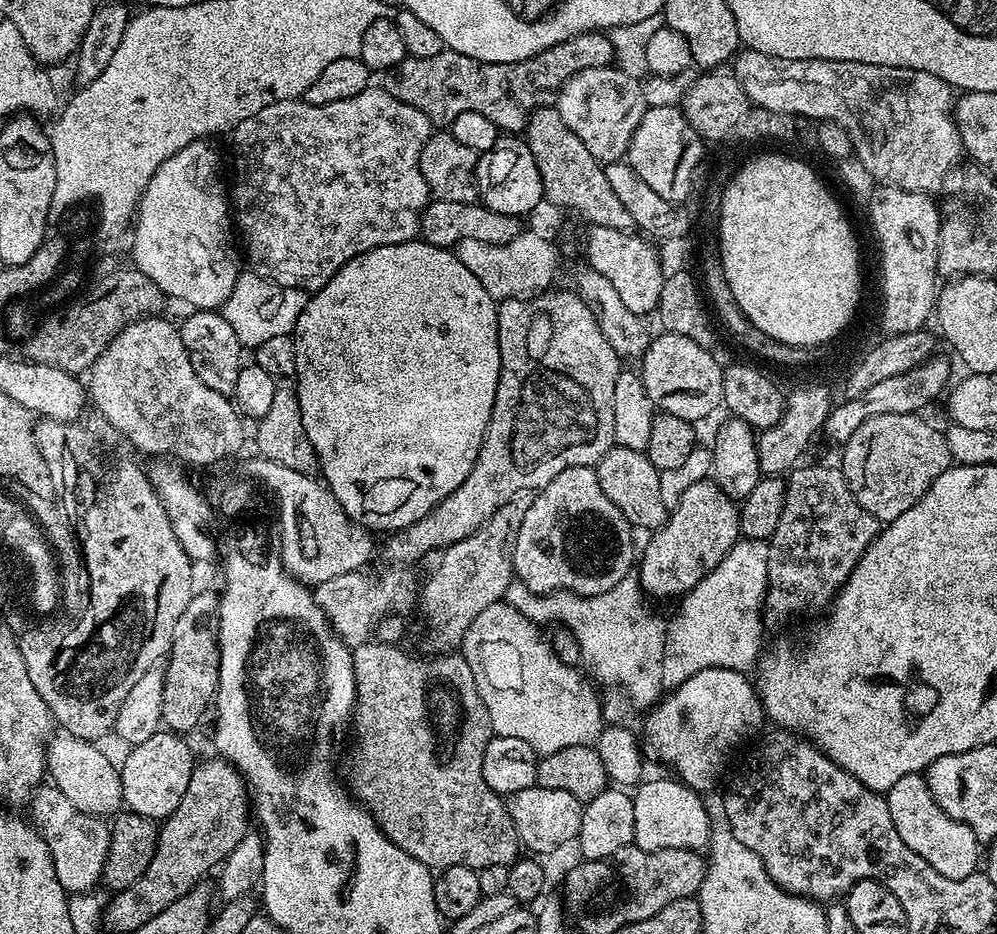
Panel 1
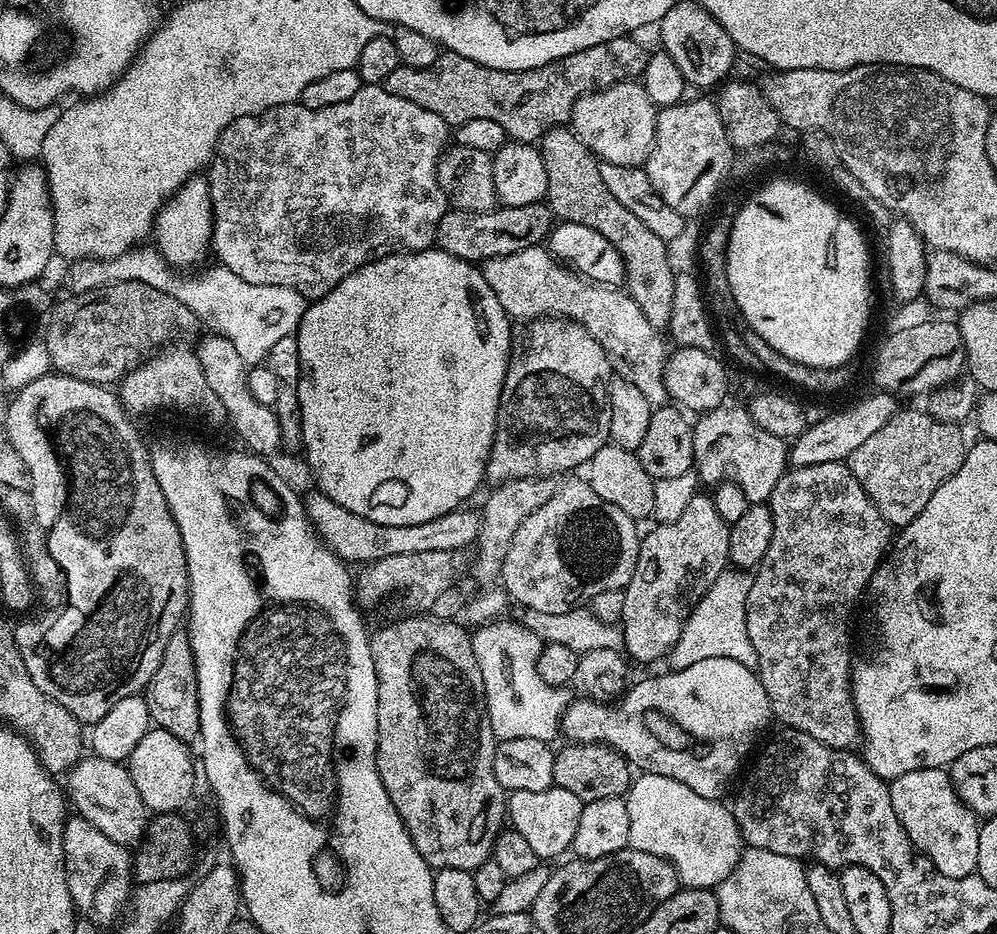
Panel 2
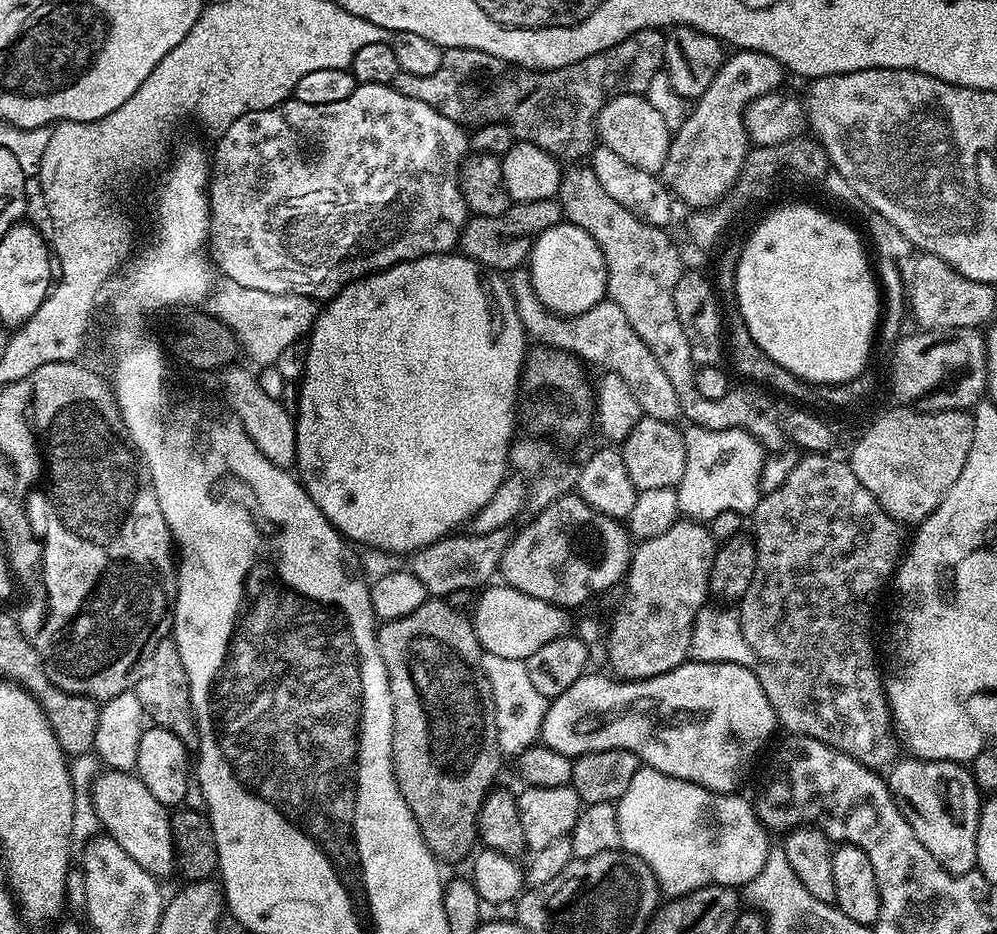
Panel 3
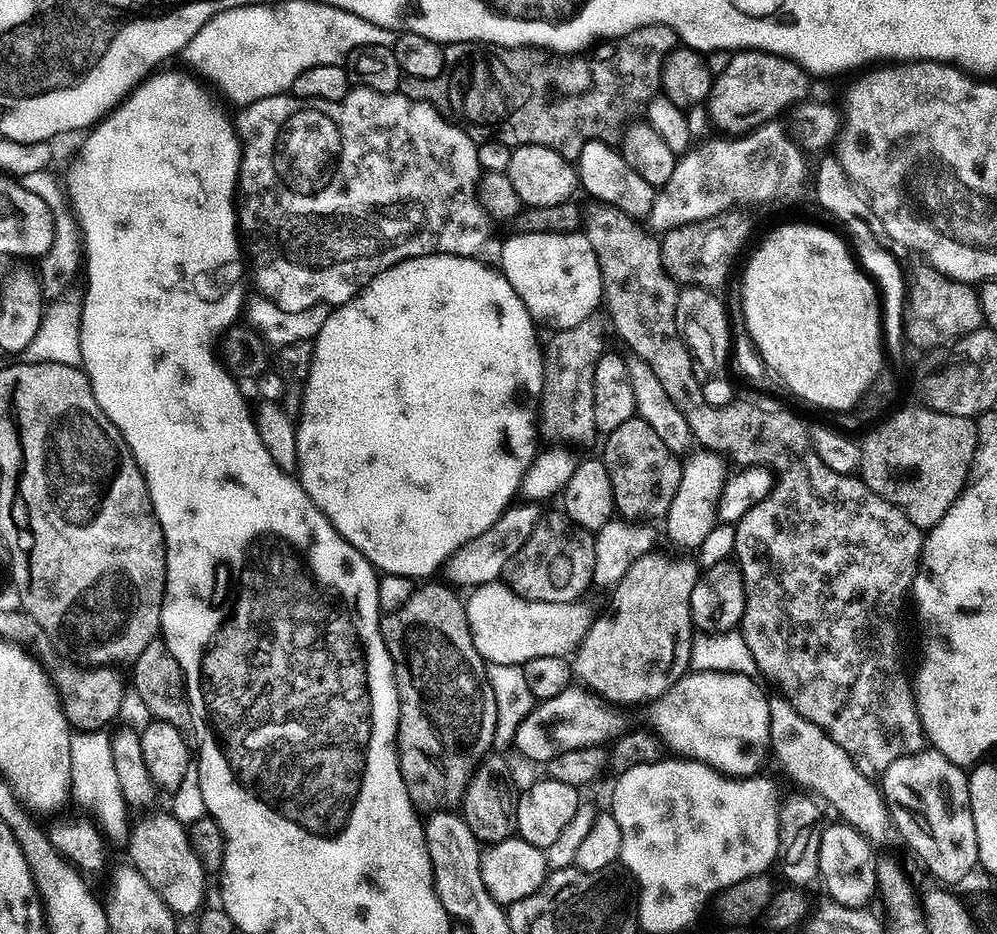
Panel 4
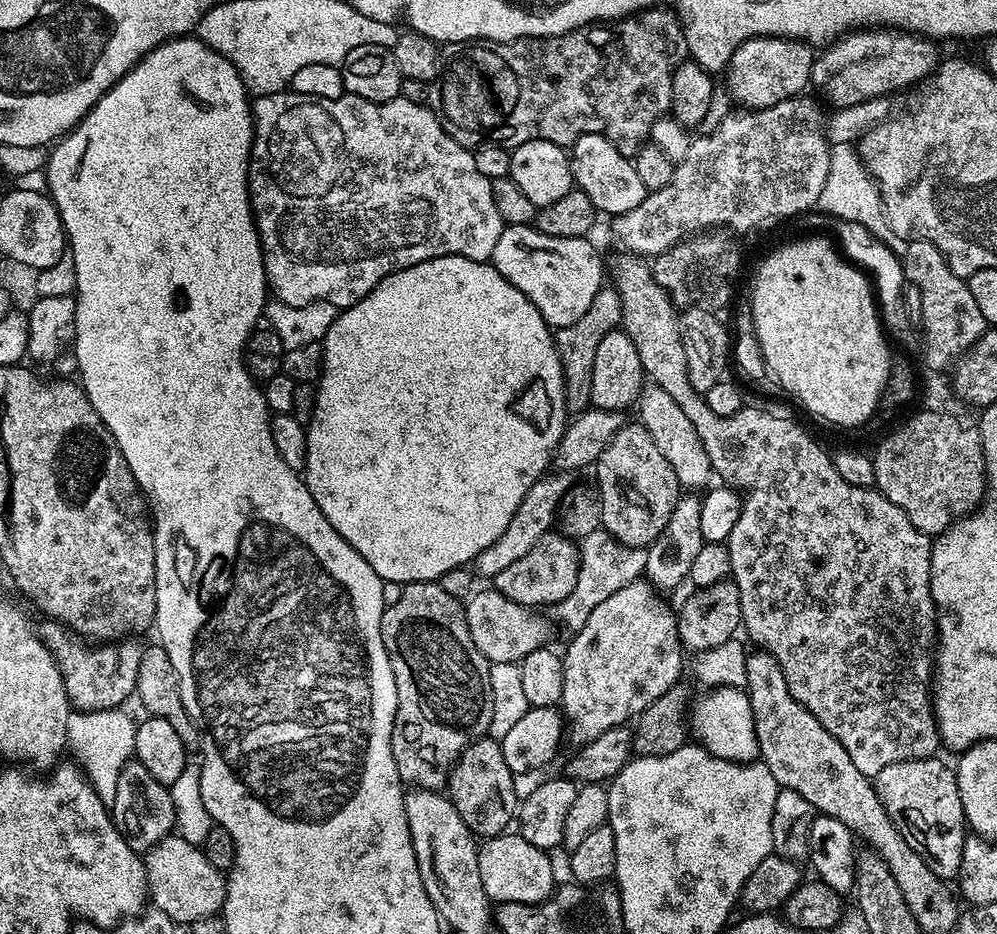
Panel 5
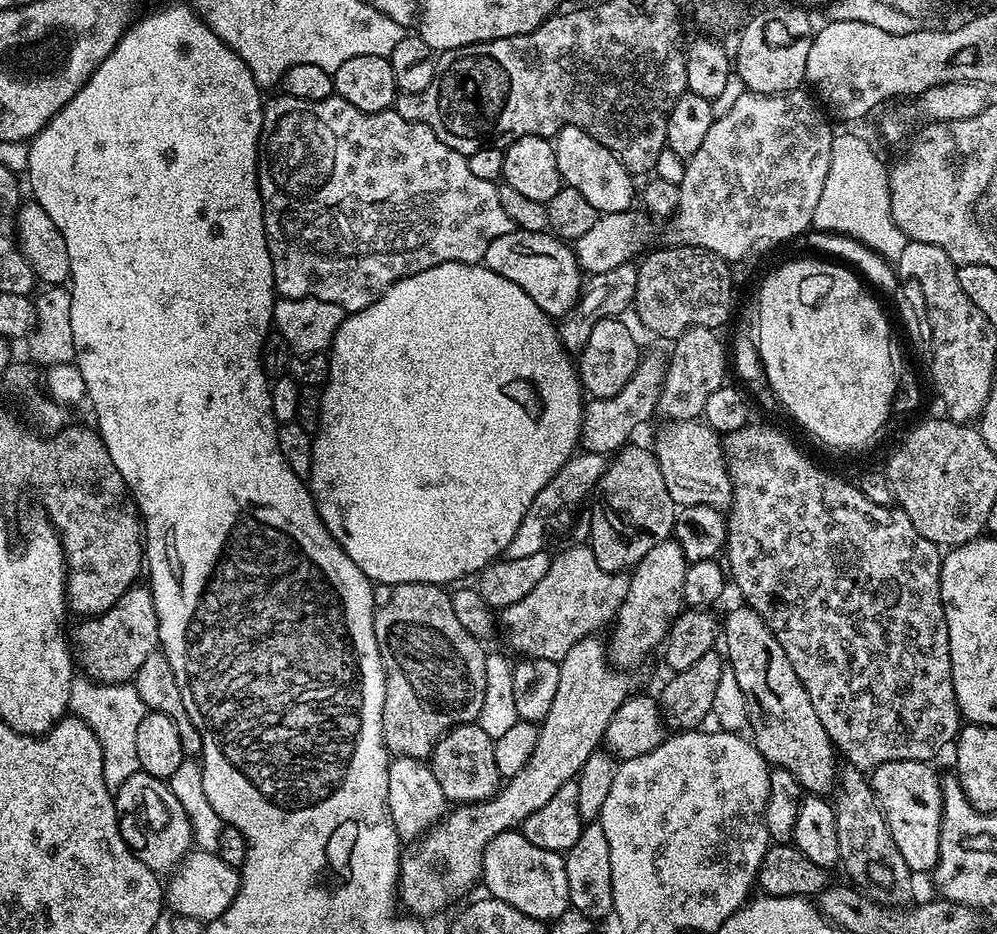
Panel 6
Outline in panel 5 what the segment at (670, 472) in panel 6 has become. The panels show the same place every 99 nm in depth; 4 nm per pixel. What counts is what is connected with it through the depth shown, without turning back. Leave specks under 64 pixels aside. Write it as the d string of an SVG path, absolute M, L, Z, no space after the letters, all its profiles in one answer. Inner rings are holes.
M649 383L640 394L639 408L639 423L650 432L655 445L662 450L662 455L667 462L670 462L670 467L677 475L680 485L688 490L698 490L694 488L700 487L703 489L709 483L707 480L713 479L712 463L698 438L698 430L694 430L694 426L690 426L690 418L686 418L686 414L682 414L678 402L674 402L674 398L670 398L670 394L666 394L666 390L662 390L657 384Z

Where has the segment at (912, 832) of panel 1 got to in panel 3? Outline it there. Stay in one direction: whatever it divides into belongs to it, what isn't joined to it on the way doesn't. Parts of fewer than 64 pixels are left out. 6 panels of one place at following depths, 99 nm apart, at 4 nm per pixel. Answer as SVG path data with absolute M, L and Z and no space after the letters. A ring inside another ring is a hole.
M907 759L891 765L886 776L889 793L910 824L910 829L917 835L918 842L951 876L964 876L976 868L981 789L963 763L955 760Z

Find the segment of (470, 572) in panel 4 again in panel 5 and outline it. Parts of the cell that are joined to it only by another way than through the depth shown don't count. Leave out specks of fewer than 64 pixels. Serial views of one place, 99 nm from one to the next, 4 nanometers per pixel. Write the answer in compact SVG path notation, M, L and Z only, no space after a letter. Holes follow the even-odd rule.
M557 471L556 476L552 475L545 474L538 482L534 482L534 486L530 486L522 506L518 506L514 518L510 518L510 526L506 526L506 530L502 530L498 542L486 546L486 550L482 550L482 554L476 556L474 568L477 568L482 575L494 578L498 574L502 574L502 570L506 570L506 566L518 562L518 558L523 558L534 547L534 542L538 542L538 538L553 531L556 511L562 498L572 487L574 476L573 473L562 471Z

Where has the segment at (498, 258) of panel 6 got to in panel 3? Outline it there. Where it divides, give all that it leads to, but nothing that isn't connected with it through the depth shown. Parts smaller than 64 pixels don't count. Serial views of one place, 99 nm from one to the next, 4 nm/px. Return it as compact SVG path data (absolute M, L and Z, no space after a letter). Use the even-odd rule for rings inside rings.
M567 222L546 230L546 234L534 242L528 253L526 271L544 307L565 318L590 310L605 299L608 290L606 258L602 258L598 242L594 242L586 230Z

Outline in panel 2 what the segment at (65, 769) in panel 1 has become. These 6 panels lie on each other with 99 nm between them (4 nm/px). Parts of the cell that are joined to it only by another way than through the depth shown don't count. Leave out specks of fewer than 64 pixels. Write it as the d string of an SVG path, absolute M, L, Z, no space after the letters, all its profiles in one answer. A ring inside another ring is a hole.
M88 754L71 768L66 779L66 792L70 797L71 807L72 804L76 807L75 815L90 822L90 826L98 826L98 830L102 830L102 834L106 834L110 842L136 846L145 839L150 813L142 802L142 794L138 794L138 786L134 786L123 763Z

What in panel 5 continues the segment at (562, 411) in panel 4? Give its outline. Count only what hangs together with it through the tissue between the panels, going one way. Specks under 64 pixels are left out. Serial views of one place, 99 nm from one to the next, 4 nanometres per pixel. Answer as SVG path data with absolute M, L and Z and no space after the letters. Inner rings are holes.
M604 286L598 294L594 294L594 302L590 302L586 314L582 314L578 322L565 328L555 329L556 349L564 375L564 403L567 404L569 413L579 414L591 405L590 374L594 374L594 354L602 338L606 338L606 334L617 331L621 327L621 318L622 298L618 298L615 288Z

